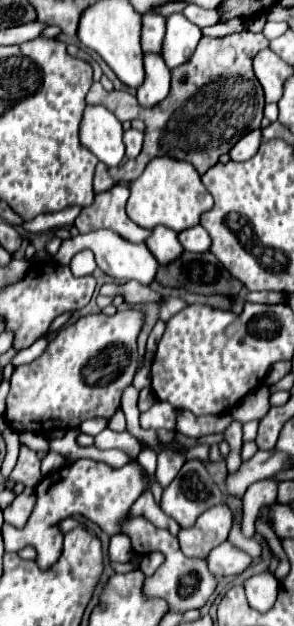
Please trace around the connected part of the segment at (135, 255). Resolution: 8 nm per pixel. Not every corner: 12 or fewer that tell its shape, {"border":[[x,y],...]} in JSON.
{"border":[[111,229],[61,243],[55,259],[69,265],[83,249],[115,279],[155,281],[159,263],[143,243]]}

